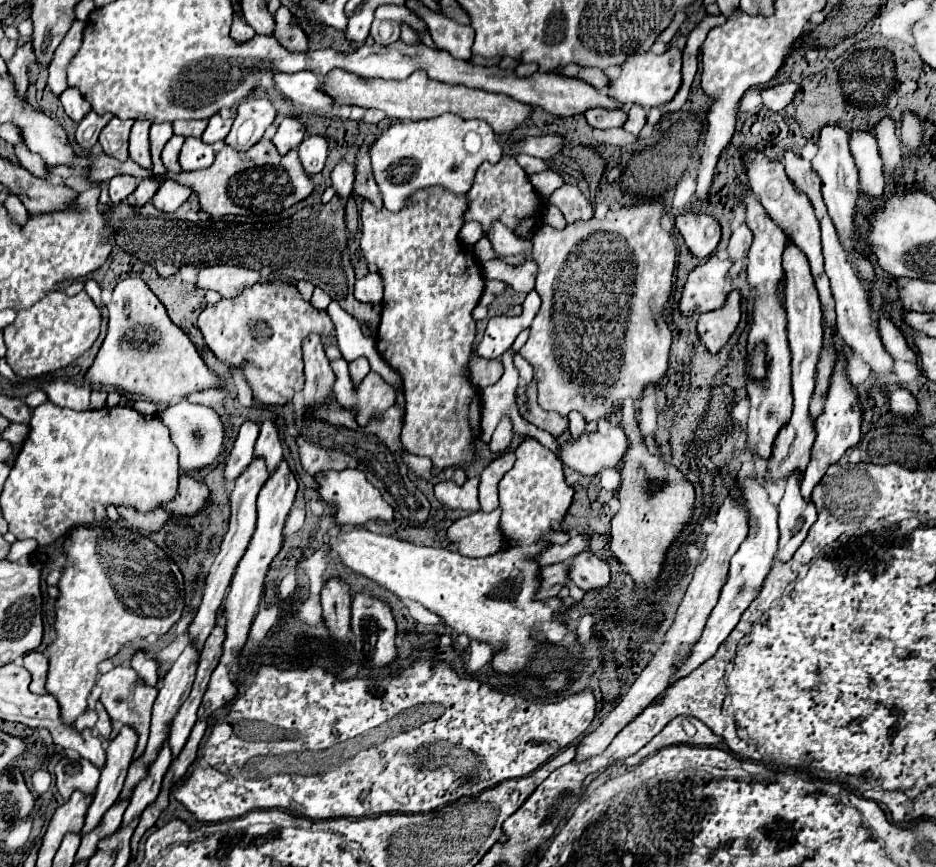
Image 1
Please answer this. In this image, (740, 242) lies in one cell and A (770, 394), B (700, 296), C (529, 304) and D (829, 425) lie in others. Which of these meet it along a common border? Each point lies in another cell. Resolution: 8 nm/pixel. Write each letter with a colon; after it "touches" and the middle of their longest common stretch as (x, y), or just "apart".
A: touches (750, 245)
B: touches (730, 267)
C: apart
D: apart

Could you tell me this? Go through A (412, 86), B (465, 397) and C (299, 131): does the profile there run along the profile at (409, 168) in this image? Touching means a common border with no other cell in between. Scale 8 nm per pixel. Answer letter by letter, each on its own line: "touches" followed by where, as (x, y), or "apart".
A: touches (455, 115)
B: touches (422, 189)
C: apart

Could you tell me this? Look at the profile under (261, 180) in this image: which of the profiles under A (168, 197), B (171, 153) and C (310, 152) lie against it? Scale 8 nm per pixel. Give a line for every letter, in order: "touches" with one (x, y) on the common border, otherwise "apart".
A: touches (180, 183)
B: touches (173, 172)
C: touches (301, 164)

